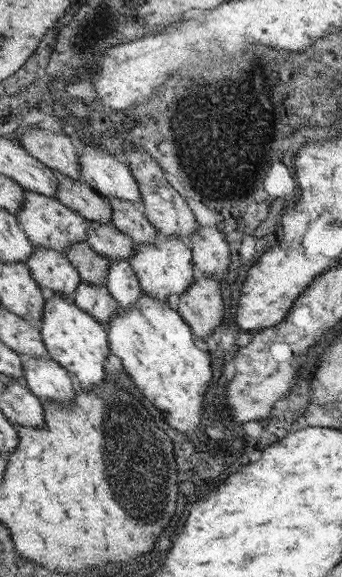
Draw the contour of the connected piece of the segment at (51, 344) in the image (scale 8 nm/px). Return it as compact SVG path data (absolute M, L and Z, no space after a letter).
M57 292L45 294L45 312L39 324L43 344L47 348L49 358L61 364L67 372L71 372L77 378L81 390L93 390L95 386L99 386L103 378L103 362L107 358L109 342L109 334L105 334L105 330L107 328L103 328L103 324L99 324L93 316L89 316L85 310L73 304L71 298L65 298Z

